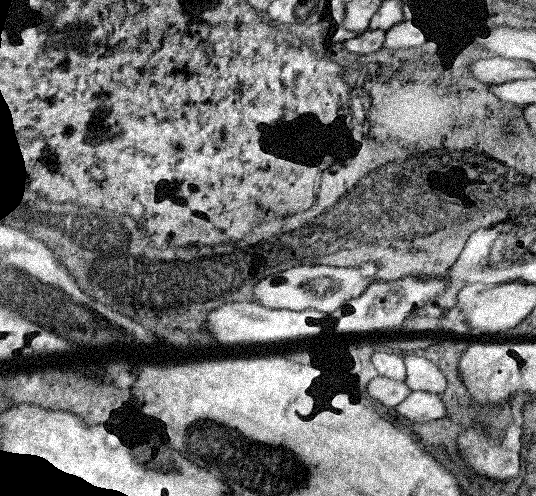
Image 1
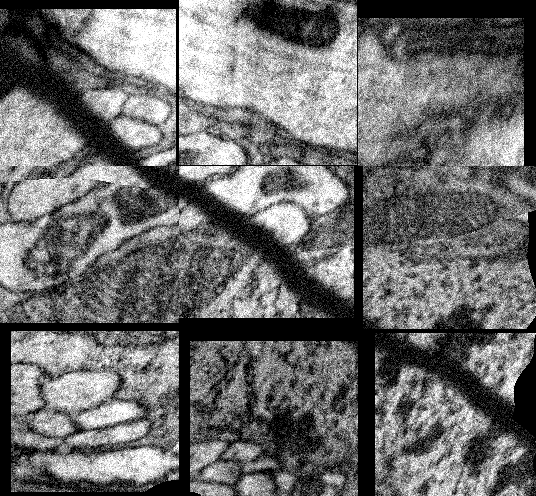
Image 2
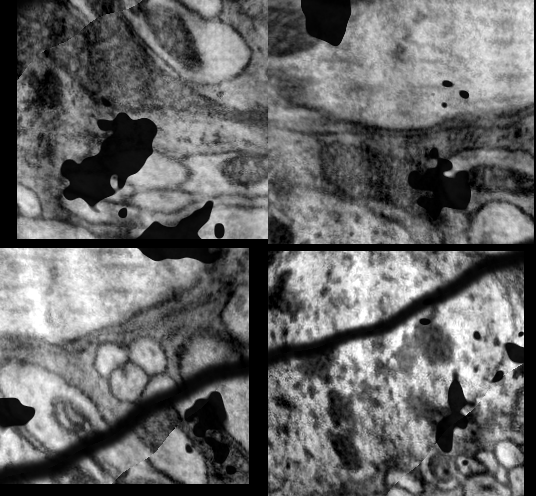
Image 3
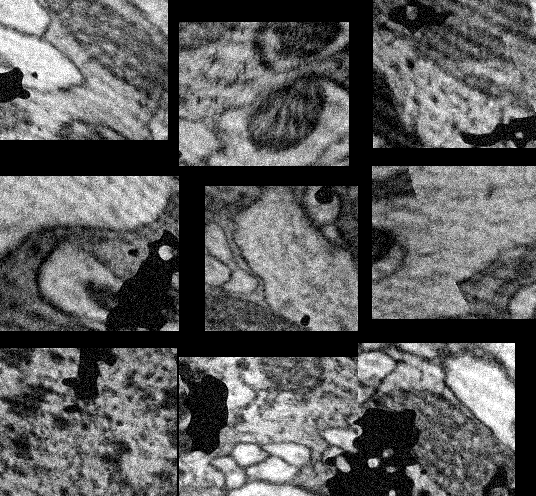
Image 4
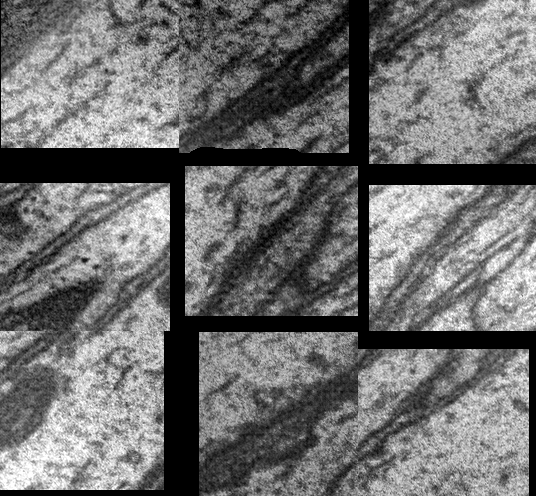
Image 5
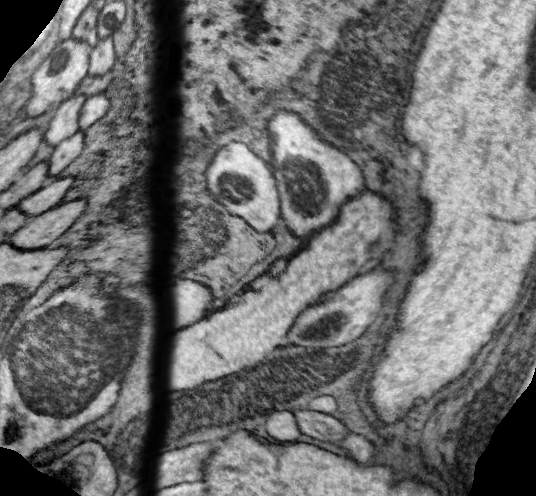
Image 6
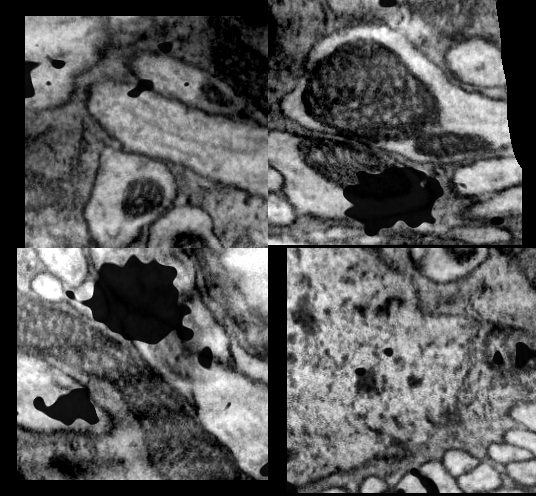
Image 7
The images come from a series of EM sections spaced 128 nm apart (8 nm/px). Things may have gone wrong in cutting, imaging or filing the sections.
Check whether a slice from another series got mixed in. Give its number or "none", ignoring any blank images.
5

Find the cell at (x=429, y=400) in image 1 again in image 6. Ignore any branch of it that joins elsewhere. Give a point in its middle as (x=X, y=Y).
(x=362, y=450)

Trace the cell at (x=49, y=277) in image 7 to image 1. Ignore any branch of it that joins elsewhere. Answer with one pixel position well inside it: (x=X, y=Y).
(x=390, y=392)

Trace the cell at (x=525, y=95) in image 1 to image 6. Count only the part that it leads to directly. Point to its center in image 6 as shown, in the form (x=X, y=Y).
(x=45, y=198)

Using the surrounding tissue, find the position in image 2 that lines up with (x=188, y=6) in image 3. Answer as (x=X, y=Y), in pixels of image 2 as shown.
(x=58, y=201)

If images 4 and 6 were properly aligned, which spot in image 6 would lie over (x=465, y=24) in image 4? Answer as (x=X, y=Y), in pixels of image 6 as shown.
(x=367, y=97)

